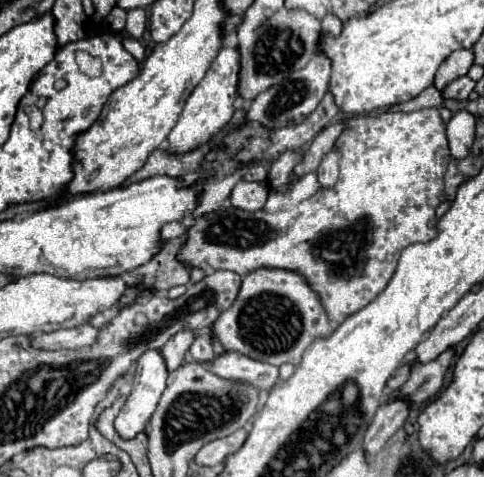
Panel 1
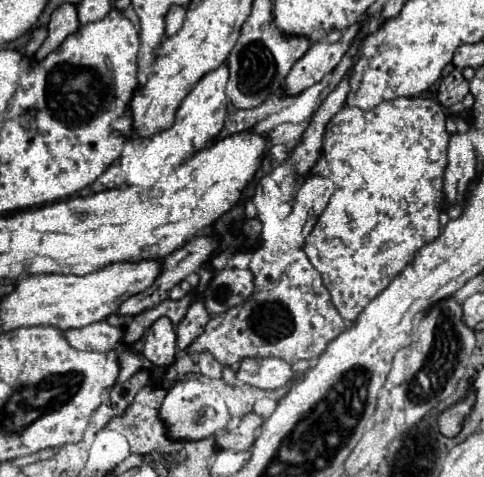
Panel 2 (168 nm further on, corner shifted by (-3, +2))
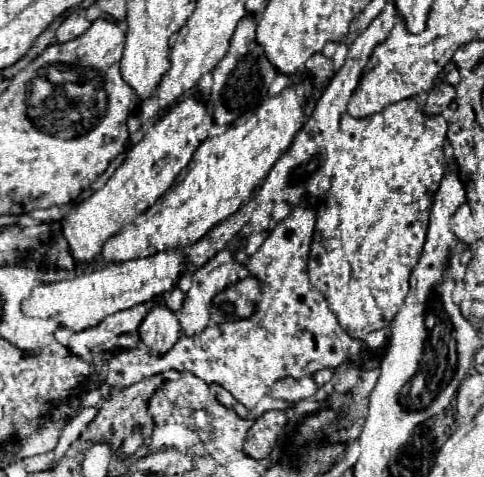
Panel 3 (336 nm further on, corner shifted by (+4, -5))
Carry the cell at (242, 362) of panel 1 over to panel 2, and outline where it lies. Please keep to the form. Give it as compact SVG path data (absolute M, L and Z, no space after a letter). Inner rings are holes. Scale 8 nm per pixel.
M264 358L264 360L242 360L236 372L236 380L256 386L256 388L280 388L294 378L290 364L280 358Z

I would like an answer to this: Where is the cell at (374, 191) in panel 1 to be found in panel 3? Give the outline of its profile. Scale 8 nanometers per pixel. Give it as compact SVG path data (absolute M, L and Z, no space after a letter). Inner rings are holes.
M405 99L365 119L343 115L337 133L325 145L327 155L323 169L331 177L331 189L327 197L315 205L317 231L321 237L311 247L307 277L313 287L325 295L339 325L351 333L353 339L389 327L409 293L409 271L413 271L413 263L417 263L417 255L421 255L425 243L429 207L449 167L443 157L445 133L447 121L441 115L425 117L415 101Z

